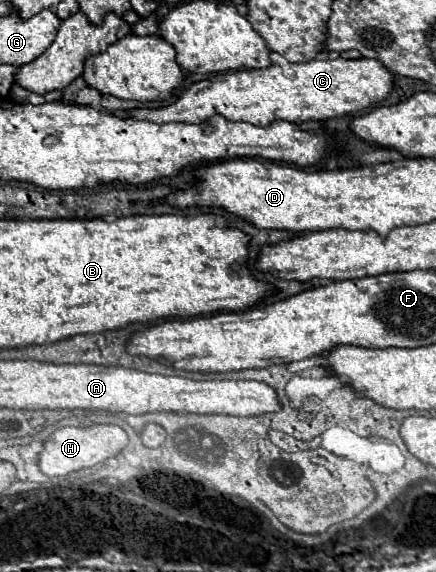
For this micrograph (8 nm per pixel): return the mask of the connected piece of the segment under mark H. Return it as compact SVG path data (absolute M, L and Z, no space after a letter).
M93 424L89 428L59 428L55 430L43 444L43 450L39 452L39 466L41 472L47 476L65 476L81 468L95 466L115 454L119 454L127 446L129 438L127 432L117 424Z

